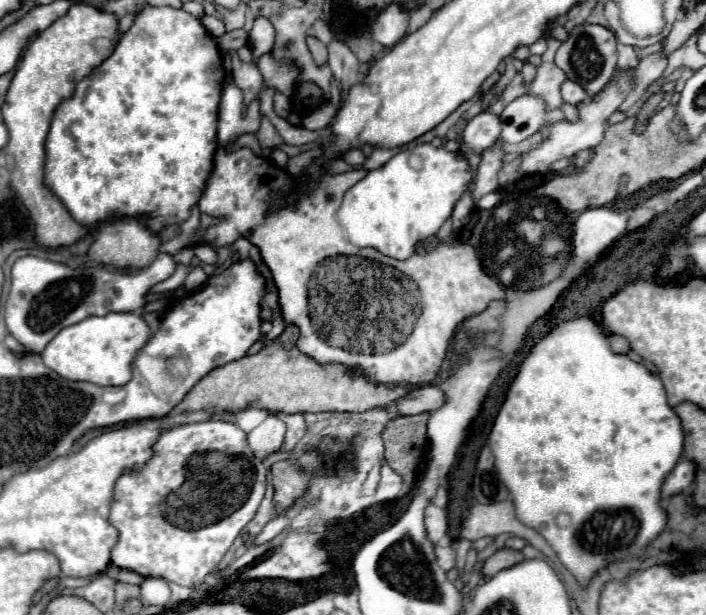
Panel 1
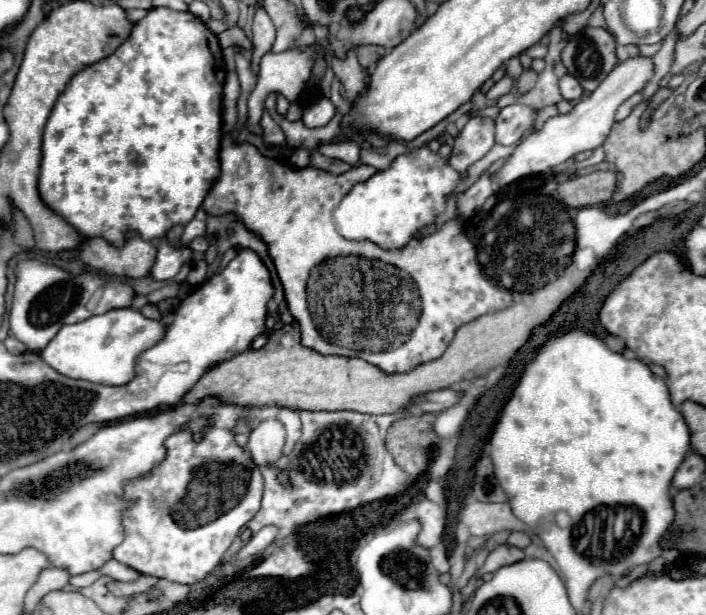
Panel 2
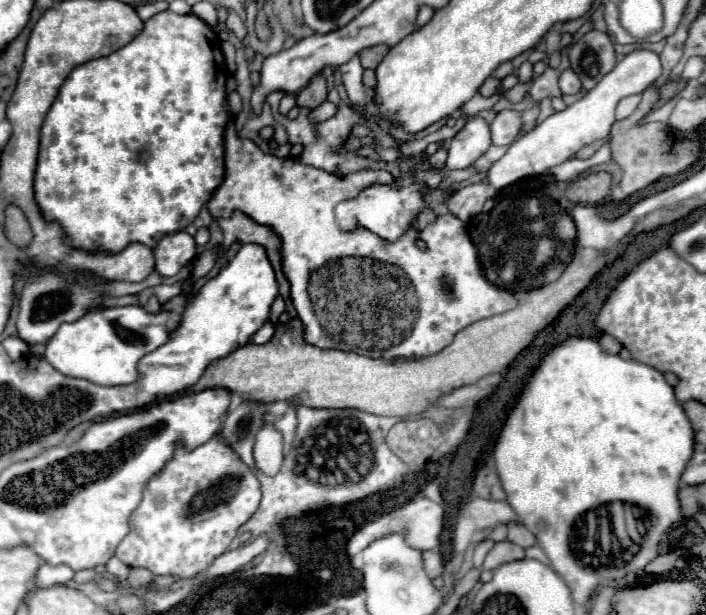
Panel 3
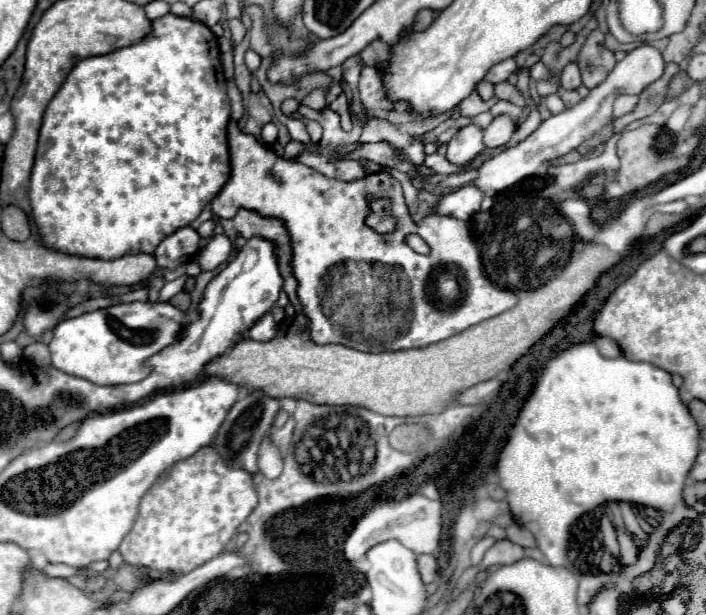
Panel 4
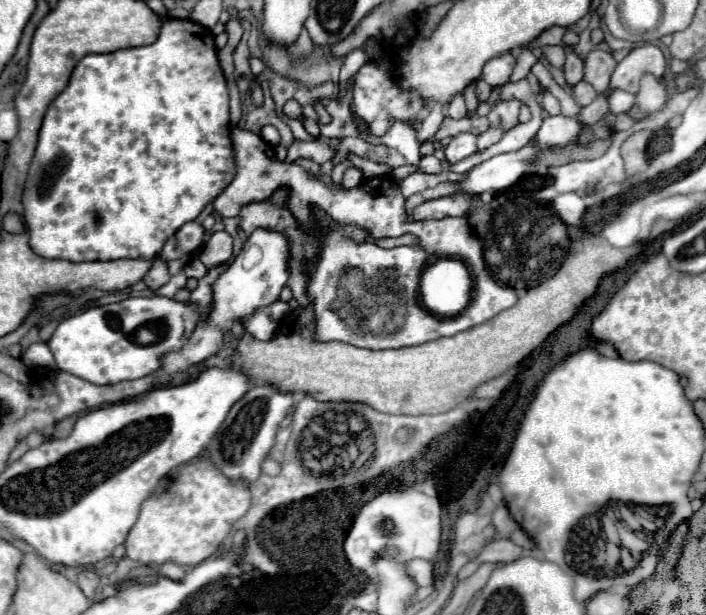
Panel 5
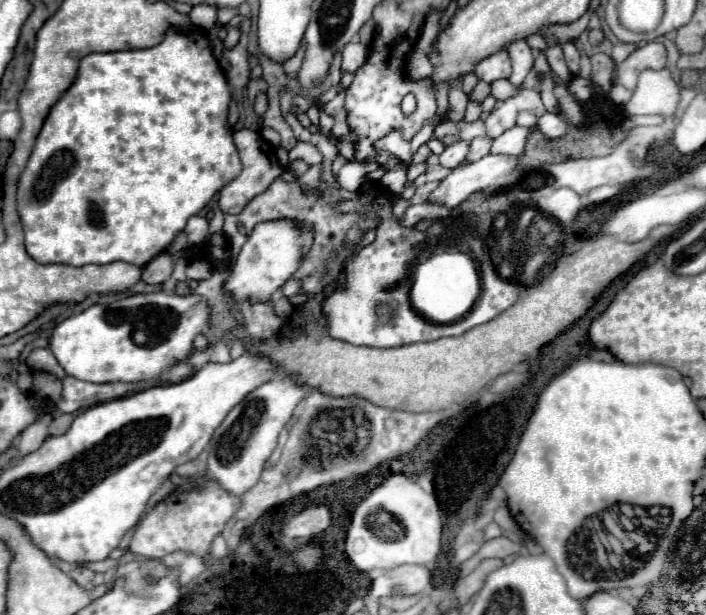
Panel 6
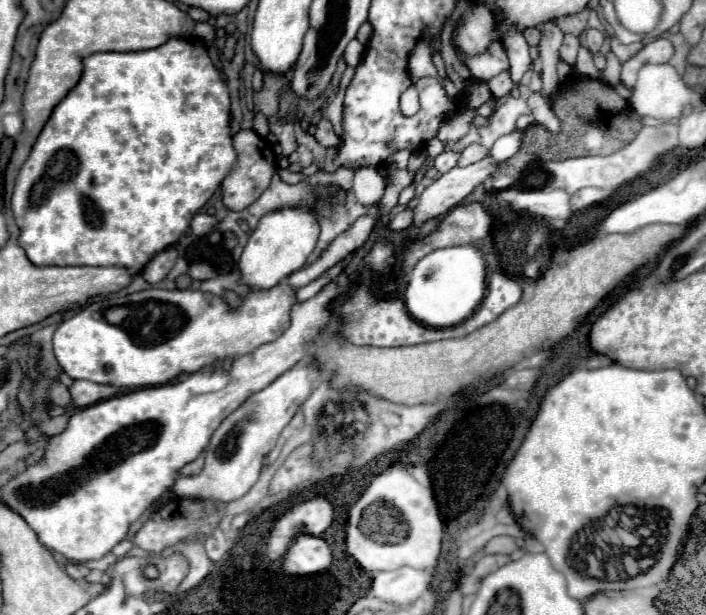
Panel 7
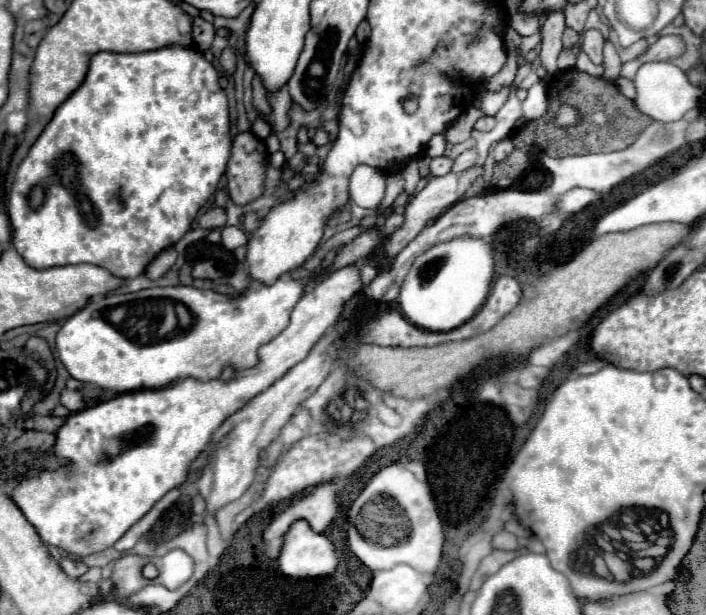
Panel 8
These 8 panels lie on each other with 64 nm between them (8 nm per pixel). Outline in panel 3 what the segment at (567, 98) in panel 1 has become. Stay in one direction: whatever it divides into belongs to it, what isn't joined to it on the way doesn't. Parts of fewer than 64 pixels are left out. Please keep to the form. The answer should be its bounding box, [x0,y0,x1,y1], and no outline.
[560,68,582,94]

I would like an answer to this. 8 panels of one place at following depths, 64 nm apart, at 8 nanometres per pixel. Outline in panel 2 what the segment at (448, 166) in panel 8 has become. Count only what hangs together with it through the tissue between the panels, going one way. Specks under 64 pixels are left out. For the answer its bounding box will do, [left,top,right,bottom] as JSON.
[450,116,496,170]

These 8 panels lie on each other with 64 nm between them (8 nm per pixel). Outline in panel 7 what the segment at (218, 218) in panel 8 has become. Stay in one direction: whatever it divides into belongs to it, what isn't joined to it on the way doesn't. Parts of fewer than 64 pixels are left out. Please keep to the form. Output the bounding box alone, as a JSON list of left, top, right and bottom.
[190,214,216,238]

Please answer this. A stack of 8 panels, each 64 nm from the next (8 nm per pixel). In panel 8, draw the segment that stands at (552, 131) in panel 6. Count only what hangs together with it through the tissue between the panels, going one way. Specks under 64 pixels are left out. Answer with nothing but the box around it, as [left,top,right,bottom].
[522,82,548,120]

